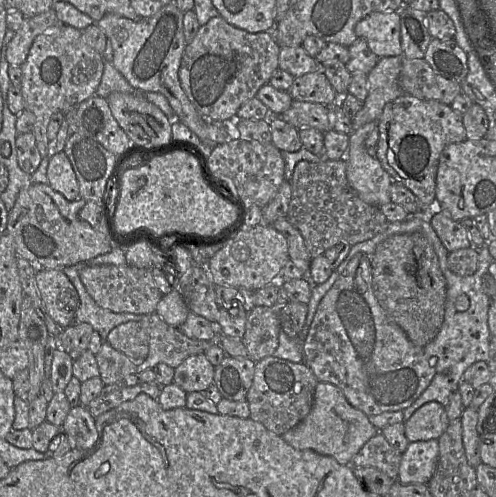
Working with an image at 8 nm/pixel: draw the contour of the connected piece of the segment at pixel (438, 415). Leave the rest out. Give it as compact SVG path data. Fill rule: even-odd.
M431 401L417 409L405 422L405 435L409 443L438 439L449 422L444 406Z

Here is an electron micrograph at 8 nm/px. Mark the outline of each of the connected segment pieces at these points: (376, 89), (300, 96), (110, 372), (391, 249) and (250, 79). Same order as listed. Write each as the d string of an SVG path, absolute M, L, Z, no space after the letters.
M402 56L382 57L368 73L368 95L363 107L351 119L353 131L368 122L377 122L384 106L403 94L399 84L402 67Z
M320 67L313 72L294 78L287 92L293 100L297 101L313 102L324 105L339 102L339 95L336 93Z
M157 314L143 315L140 320L130 321L112 330L105 339L95 332L95 357L99 377L106 386L122 384L132 375L152 369L158 364L166 364L175 369L185 359L204 351L214 341L190 339L178 328L165 323Z
M421 232L395 234L382 241L372 255L376 297L407 337L418 346L432 341L443 324L447 279L433 246Z
M219 16L202 25L185 44L178 69L180 88L193 108L204 118L220 124L232 124L239 108L256 97L258 90L269 84L272 74L279 68L280 46L272 32L249 33L228 24Z

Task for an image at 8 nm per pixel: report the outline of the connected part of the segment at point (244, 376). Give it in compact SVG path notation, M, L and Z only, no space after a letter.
M225 356L215 367L214 385L222 398L245 400L252 385L256 362L249 357Z

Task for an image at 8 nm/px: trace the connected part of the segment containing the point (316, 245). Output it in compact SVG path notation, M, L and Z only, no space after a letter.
M322 159L318 163L300 161L290 180L292 195L287 219L302 234L312 258L339 243L350 246L367 241L391 223L380 207L363 201L346 177L345 159Z

